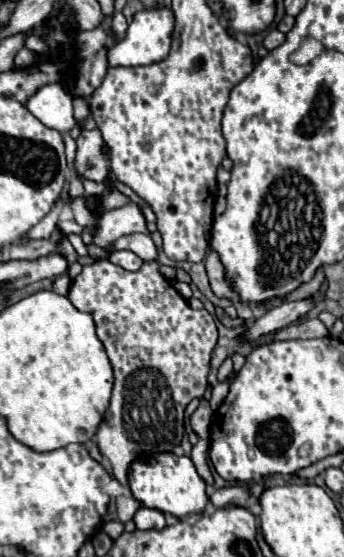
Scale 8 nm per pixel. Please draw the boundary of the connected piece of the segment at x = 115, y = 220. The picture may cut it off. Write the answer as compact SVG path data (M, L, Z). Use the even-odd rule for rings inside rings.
M129 203L125 207L103 213L103 217L99 219L97 233L93 235L93 243L99 247L107 247L109 243L117 241L119 237L131 235L131 233L149 235L145 215L141 213L139 205L135 205L135 203Z

